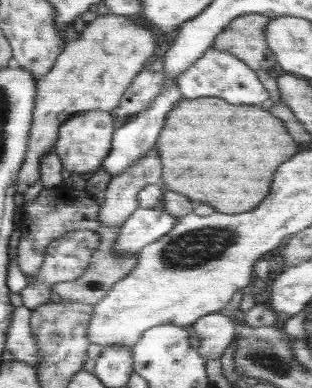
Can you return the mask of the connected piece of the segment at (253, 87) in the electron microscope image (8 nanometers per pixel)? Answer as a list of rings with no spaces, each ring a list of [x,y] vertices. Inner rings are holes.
[[[213,45],[209,46],[193,65],[189,65],[177,77],[177,88],[179,88],[181,96],[186,99],[215,97],[223,99],[231,105],[261,106],[264,101],[270,99],[270,95],[260,83],[256,71],[249,69],[243,61],[233,57],[231,53],[219,51]]]

